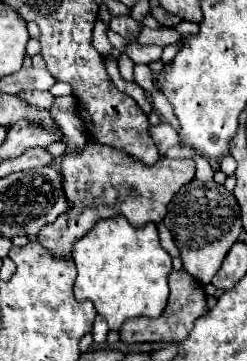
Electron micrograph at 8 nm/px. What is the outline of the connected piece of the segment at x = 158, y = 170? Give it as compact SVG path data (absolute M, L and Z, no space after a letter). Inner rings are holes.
M86 145L82 153L78 155L64 155L62 159L62 179L64 179L64 193L68 197L68 201L72 203L70 211L60 215L54 223L46 225L40 235L38 235L38 241L42 243L42 247L46 247L48 251L52 251L54 255L70 255L72 251L72 243L78 241L80 237L84 237L98 219L106 219L106 217L112 217L112 215L118 215L122 213L134 227L142 227L146 225L148 221L152 223L160 223L164 219L164 213L166 213L166 207L168 207L168 201L176 195L176 191L186 185L188 181L194 179L194 173L196 173L196 163L194 159L168 159L168 157L160 157L154 165L144 165L142 161L134 159L132 155L120 151L120 149L112 149L108 145ZM108 185L128 185L128 197L126 201L122 197L118 197L116 193L116 199L110 201L106 199L106 187Z

